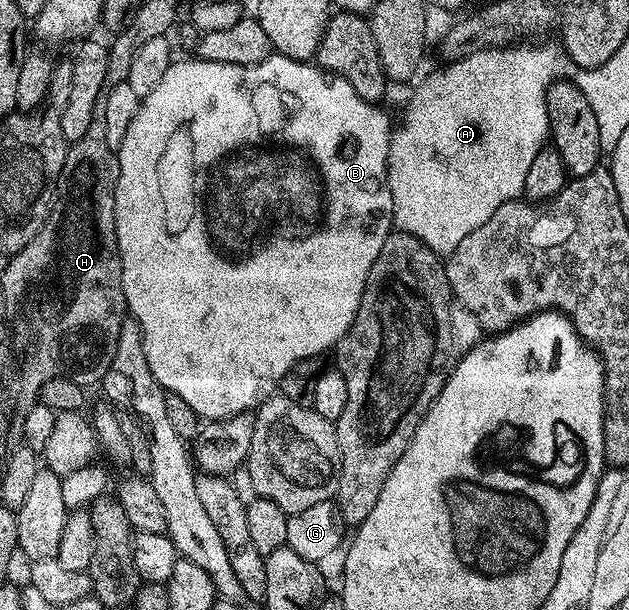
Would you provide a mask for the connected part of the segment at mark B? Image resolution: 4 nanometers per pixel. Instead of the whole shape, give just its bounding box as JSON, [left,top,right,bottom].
[114,54,394,421]

